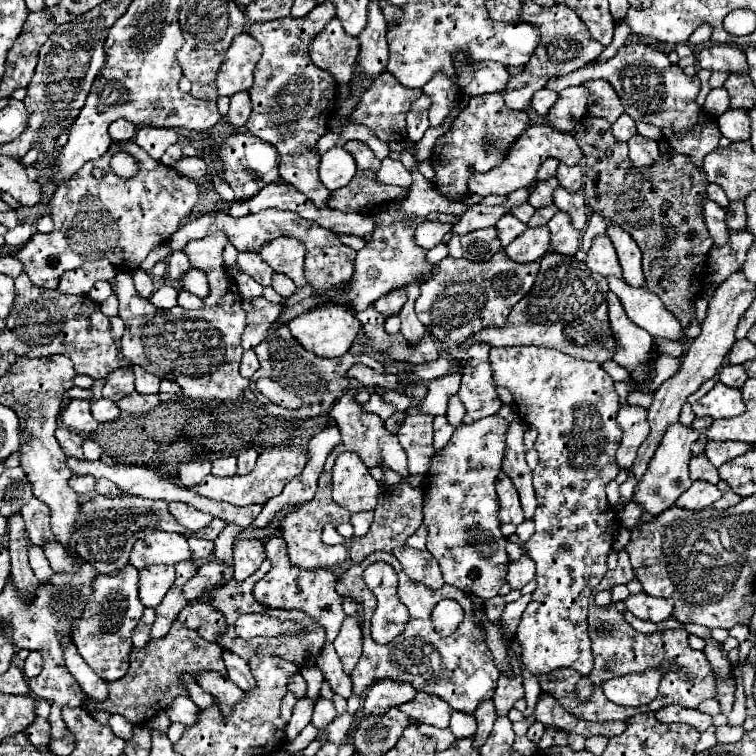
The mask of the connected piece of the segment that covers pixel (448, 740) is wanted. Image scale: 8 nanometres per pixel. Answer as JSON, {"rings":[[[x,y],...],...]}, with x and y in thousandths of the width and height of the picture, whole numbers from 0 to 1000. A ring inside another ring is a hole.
{"rings":[[[557,958],[557,960],[554,960],[554,966],[557,966],[557,968],[562,968],[565,974],[573,974],[573,976],[578,979],[578,995],[591,992],[591,989],[602,981],[602,974],[599,974],[599,968],[597,968],[594,963],[581,966],[581,963],[573,963],[573,960],[562,960],[562,958]]]}

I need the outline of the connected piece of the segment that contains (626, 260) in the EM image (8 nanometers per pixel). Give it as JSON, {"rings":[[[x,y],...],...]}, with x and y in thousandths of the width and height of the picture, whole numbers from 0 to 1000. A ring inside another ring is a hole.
{"rings":[[[813,296],[803,299],[803,310],[808,312],[808,320],[816,331],[819,339],[819,349],[824,354],[824,368],[829,370],[829,376],[848,381],[853,378],[853,368],[851,368],[851,357],[848,357],[848,331],[840,323],[840,317],[821,302],[816,302]]]}

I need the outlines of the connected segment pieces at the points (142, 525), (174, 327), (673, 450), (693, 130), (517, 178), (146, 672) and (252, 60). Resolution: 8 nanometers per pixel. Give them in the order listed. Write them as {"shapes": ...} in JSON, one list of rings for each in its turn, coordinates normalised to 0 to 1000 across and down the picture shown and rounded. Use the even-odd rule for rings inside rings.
{"shapes":[[[[118,656],[107,661],[107,675],[99,690],[99,704],[91,712],[91,725],[99,735],[107,741],[118,743],[128,757],[134,759],[149,759],[160,751],[168,749],[171,743],[171,730],[187,709],[205,704],[205,701],[218,701],[218,704],[234,704],[242,709],[261,709],[261,712],[274,712],[284,714],[287,706],[298,698],[300,693],[295,688],[282,688],[274,698],[263,704],[250,704],[234,688],[226,683],[221,664],[218,661],[194,661],[187,656],[155,656],[155,659],[139,659],[139,656]]],[[[284,307],[284,310],[271,312],[271,315],[266,315],[266,317],[253,317],[253,323],[245,325],[245,331],[242,331],[242,333],[250,339],[250,344],[253,344],[253,352],[261,354],[261,357],[266,357],[266,360],[271,360],[274,368],[276,368],[276,381],[279,381],[279,384],[276,384],[276,389],[271,392],[271,405],[263,407],[263,410],[245,410],[245,407],[237,407],[237,405],[231,405],[231,407],[226,407],[226,410],[210,410],[210,407],[205,407],[197,397],[187,394],[187,392],[181,389],[181,384],[179,384],[179,378],[176,378],[176,368],[173,368],[171,360],[155,360],[155,365],[152,365],[152,392],[157,394],[157,421],[165,426],[165,442],[163,442],[163,447],[160,447],[160,466],[163,466],[163,471],[165,471],[173,481],[184,481],[187,487],[192,487],[194,492],[200,492],[200,495],[205,495],[205,497],[210,497],[210,500],[221,500],[221,503],[234,505],[234,508],[242,513],[242,521],[247,521],[250,526],[263,526],[263,529],[324,529],[321,516],[329,511],[329,503],[316,495],[319,442],[321,442],[321,437],[324,437],[324,410],[321,410],[321,405],[319,405],[321,394],[319,394],[319,389],[316,389],[316,381],[313,381],[311,370],[298,360],[298,349],[295,349],[295,328],[298,328],[298,323],[300,323],[300,312],[298,312],[295,307]],[[261,495],[263,495],[263,497],[274,497],[274,508],[276,508],[276,511],[274,511],[274,519],[269,519],[266,524],[261,524]]],[[[898,558],[888,561],[885,569],[880,571],[869,598],[864,601],[858,619],[853,624],[853,630],[845,635],[845,640],[840,643],[840,653],[837,653],[837,664],[848,667],[848,675],[856,680],[874,680],[880,675],[885,675],[893,661],[914,643],[914,632],[911,632],[911,608],[914,608],[914,587],[925,579],[925,571],[903,563]]],[[[824,58],[808,79],[784,82],[784,85],[776,85],[774,90],[766,90],[763,95],[755,95],[755,98],[747,98],[739,103],[729,103],[721,116],[742,122],[745,116],[766,114],[774,106],[784,106],[784,103],[803,106],[813,116],[816,127],[821,130],[827,148],[840,161],[848,159],[848,161],[872,167],[886,197],[911,206],[922,222],[927,222],[930,209],[938,201],[943,201],[943,196],[951,193],[951,185],[956,177],[951,172],[948,159],[938,153],[919,135],[919,130],[925,124],[925,103],[922,101],[914,103],[898,87],[888,85],[880,69],[853,61],[853,58]]],[[[700,167],[694,175],[689,175],[689,180],[681,185],[681,190],[676,193],[676,198],[671,201],[671,206],[665,209],[665,214],[660,220],[655,220],[652,225],[647,225],[642,230],[620,233],[620,238],[618,238],[620,251],[634,257],[634,259],[647,259],[647,257],[665,257],[668,259],[668,257],[676,257],[679,251],[700,246],[710,233],[710,222],[726,206],[737,209],[739,214],[745,214],[750,220],[761,220],[761,217],[766,217],[771,201],[769,201],[769,196],[766,196],[758,177],[737,175],[729,167]]],[[[231,820],[221,841],[210,847],[200,847],[192,857],[176,857],[171,889],[165,897],[149,905],[142,905],[144,926],[139,926],[139,931],[126,931],[126,926],[118,926],[118,923],[115,923],[115,931],[123,934],[126,939],[160,944],[173,958],[189,958],[200,952],[205,944],[210,944],[213,939],[218,939],[231,921],[247,918],[247,913],[237,905],[237,889],[258,892],[269,884],[276,884],[300,894],[298,878],[292,878],[292,865],[295,865],[292,854],[269,847],[258,833],[250,833],[237,820]]],[[[327,42],[316,45],[303,61],[303,69],[292,85],[292,95],[287,98],[290,127],[308,127],[313,122],[329,119],[343,77],[345,58],[340,58],[340,53]]]]}

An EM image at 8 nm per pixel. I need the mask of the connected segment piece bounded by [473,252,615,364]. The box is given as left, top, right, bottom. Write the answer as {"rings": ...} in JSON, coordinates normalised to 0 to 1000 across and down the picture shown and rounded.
{"rings":[[[724,333],[716,341],[716,357],[705,381],[673,415],[673,429],[668,434],[636,437],[626,450],[649,458],[726,458],[753,471],[798,481],[808,476],[813,466],[813,450],[806,439],[803,421],[803,386],[803,370],[782,360],[774,347],[758,339],[742,339],[739,333]]]}

